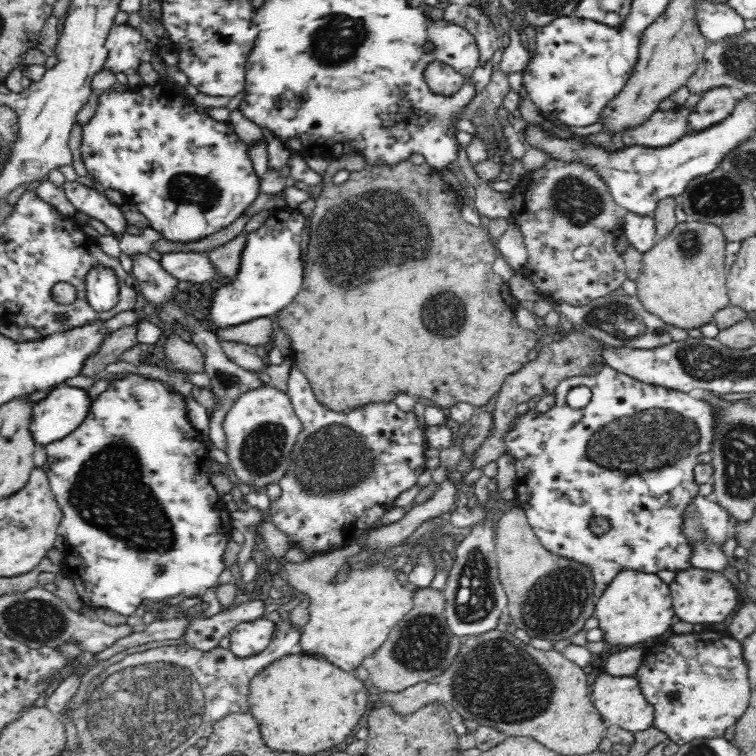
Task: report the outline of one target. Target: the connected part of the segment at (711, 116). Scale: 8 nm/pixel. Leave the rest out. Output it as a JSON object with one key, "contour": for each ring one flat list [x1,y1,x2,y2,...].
{"contour":[[714,87,701,96,688,116,688,133,706,130,722,122,736,106,738,92,731,87]]}

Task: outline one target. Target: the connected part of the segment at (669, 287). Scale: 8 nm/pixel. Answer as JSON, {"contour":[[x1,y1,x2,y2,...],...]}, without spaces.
{"contour":[[700,221,680,222,674,230,642,255,641,271,636,280,636,295,646,311,660,317,667,325,688,330,713,322,714,313,727,307,729,296,726,286,728,266,724,260,727,240,716,224]]}

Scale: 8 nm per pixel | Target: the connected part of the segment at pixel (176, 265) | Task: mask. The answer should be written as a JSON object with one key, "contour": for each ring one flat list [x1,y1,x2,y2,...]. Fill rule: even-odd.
{"contour":[[204,252,161,253,161,267,183,283,218,280,217,272]]}

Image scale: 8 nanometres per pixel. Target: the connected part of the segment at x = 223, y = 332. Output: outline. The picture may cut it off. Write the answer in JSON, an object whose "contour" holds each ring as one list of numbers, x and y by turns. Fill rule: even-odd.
{"contour":[[254,318,248,323,221,328,215,332,218,342,230,341,250,346,264,346,272,340,272,318]]}

